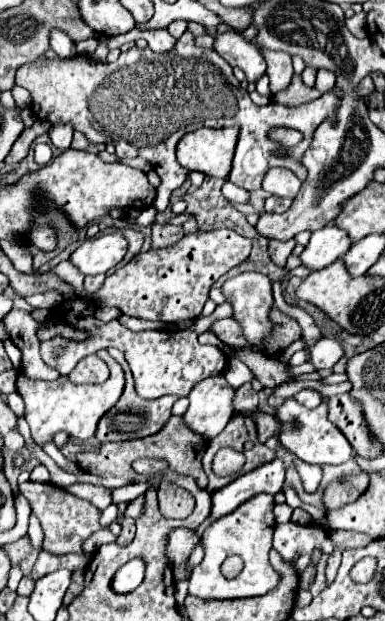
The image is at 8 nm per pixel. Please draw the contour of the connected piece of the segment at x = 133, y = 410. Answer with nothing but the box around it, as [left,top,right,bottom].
[96,348,178,442]

